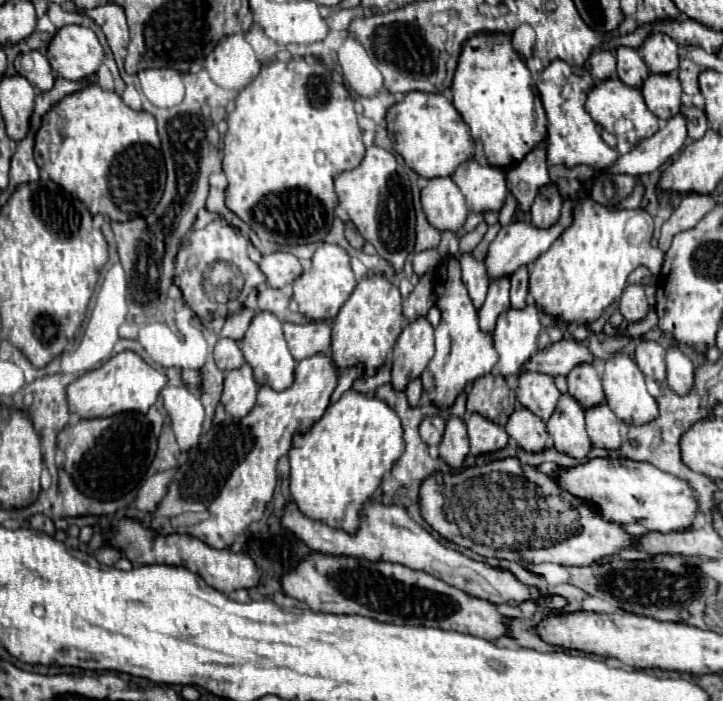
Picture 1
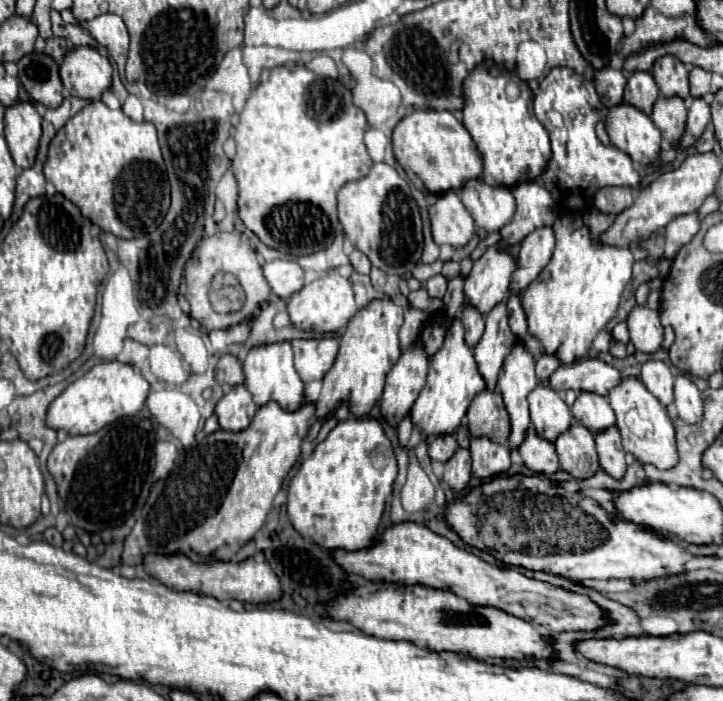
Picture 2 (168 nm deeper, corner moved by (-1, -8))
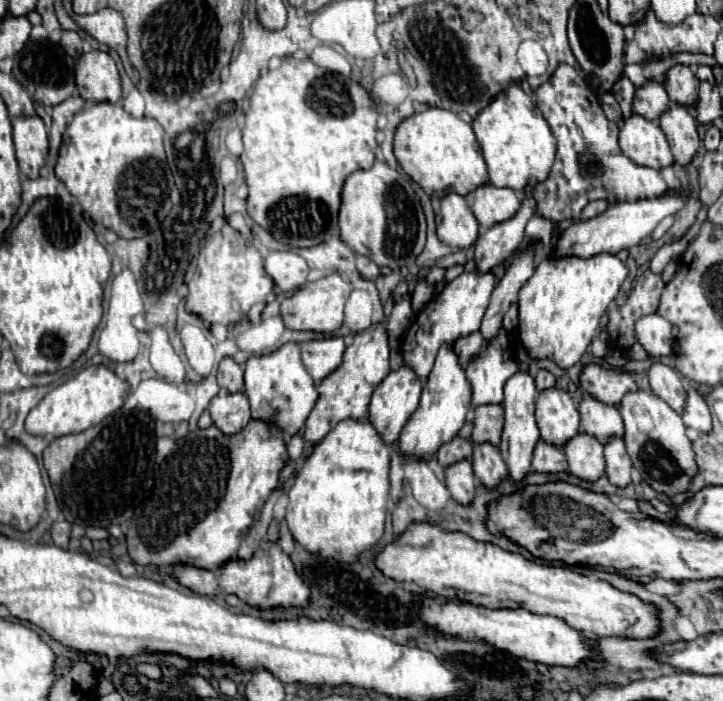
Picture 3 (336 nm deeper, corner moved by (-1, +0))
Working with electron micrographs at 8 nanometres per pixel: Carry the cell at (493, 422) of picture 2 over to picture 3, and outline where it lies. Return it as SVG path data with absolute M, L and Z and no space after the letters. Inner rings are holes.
M483 405L475 409L473 443L491 443L499 447L501 431L503 431L503 407L501 405Z

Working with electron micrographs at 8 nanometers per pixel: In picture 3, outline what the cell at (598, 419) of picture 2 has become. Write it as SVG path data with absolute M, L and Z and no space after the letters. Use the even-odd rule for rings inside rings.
M585 395L579 403L579 413L581 413L581 431L593 435L601 445L605 445L613 437L623 439L625 429L617 407L605 405Z

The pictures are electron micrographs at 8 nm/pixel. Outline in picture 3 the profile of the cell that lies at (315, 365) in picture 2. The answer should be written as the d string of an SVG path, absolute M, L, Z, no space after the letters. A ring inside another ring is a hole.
M341 337L301 343L301 359L317 383L323 381L329 373L333 373L341 365L343 353L345 341Z

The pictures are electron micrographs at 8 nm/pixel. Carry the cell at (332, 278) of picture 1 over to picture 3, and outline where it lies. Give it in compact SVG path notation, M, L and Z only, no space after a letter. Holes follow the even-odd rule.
M331 273L319 281L307 283L281 303L281 317L285 321L285 327L293 331L323 331L323 333L337 331L343 323L343 307L345 301L349 299L349 293L351 283L343 279L339 273Z

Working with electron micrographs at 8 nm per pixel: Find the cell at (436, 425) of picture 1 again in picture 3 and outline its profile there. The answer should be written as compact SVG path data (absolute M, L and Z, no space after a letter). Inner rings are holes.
M453 437L449 443L445 443L439 451L437 451L437 461L443 465L443 467L449 467L457 461L471 461L471 455L473 455L473 443L461 439L461 437Z

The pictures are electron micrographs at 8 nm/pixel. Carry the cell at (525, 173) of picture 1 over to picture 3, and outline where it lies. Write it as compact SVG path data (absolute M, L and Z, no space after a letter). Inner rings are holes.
M525 189L525 191L527 191L527 199L523 201L517 215L509 221L503 221L491 227L485 235L477 239L475 265L479 273L491 271L495 265L509 259L513 251L521 245L525 235L525 225L535 215L535 201L531 199L531 189Z

